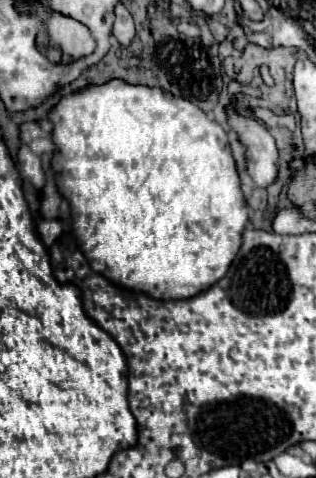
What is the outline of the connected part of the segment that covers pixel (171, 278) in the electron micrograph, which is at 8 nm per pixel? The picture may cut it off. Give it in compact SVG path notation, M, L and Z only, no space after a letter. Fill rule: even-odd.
M109 79L103 85L87 85L67 97L61 97L61 101L49 109L49 121L53 123L51 139L55 143L55 153L51 157L51 167L55 171L57 189L71 207L71 219L73 219L73 231L79 243L79 249L87 257L91 269L105 279L123 285L127 289L139 291L149 295L151 299L189 299L193 295L199 295L201 291L207 291L225 271L229 269L231 261L235 259L239 247L241 247L241 235L247 225L247 211L249 205L245 201L245 195L241 191L241 181L237 173L237 165L231 153L231 145L227 139L227 133L219 123L209 119L193 101L183 99L161 91L159 87L147 87L147 85L131 85L123 79Z

